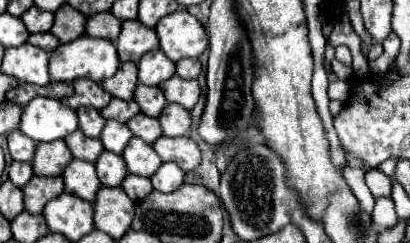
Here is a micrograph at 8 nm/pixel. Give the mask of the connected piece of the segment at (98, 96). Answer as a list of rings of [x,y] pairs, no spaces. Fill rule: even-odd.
[[[75,79],[73,89],[75,89],[75,93],[63,101],[71,109],[89,106],[101,110],[111,101],[111,95],[105,93],[103,87],[91,79]]]

